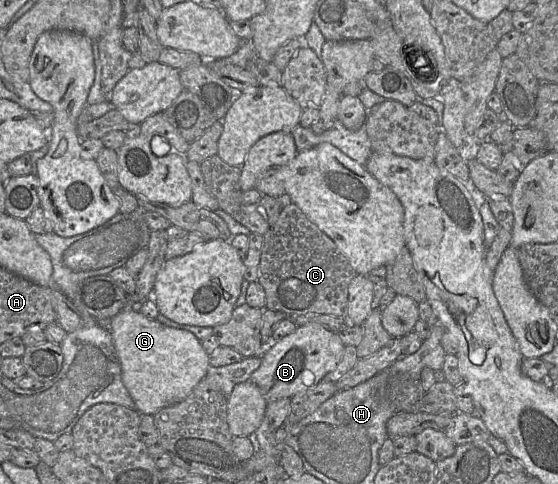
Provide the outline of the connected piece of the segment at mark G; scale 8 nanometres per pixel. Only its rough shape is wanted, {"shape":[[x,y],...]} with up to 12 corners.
{"shape":[[121,311],[109,330],[140,414],[183,400],[209,368],[191,332]]}

